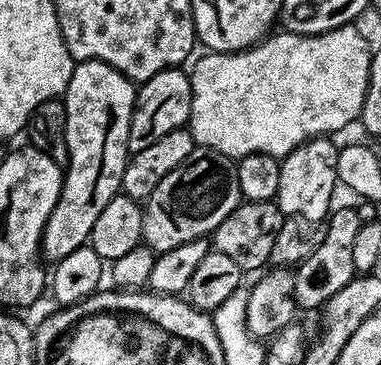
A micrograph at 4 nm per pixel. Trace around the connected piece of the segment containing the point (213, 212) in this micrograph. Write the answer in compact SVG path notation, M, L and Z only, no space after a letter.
M194 146L191 155L171 171L151 191L151 195L145 198L141 214L143 215L143 231L141 232L144 244L154 251L180 247L183 243L190 243L191 240L208 238L235 211L235 207L241 204L243 198L239 191L239 175L237 174L237 161L232 157L223 155L214 149L207 149L201 146Z

